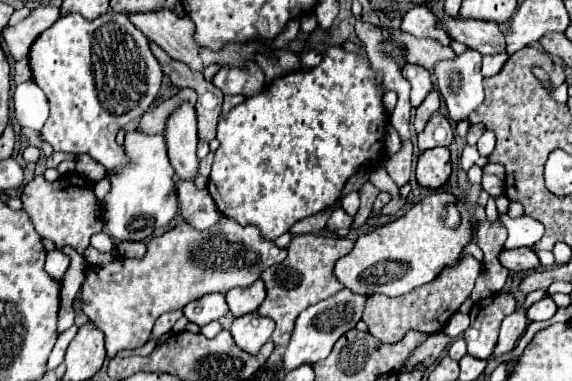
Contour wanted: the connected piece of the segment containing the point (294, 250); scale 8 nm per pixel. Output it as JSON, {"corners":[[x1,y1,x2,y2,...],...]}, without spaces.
{"corners":[[296,235,292,237,288,245,288,257,282,263,262,271,260,277,266,283,266,299,258,307,258,313,274,319,276,323,276,329,272,335,274,345,286,347,286,343,290,341,296,317,306,307,322,299,328,299,330,295,342,289,342,283,338,283,338,279,334,277,334,263,336,259,348,255,352,245,354,243,350,239,340,239,332,235,324,235,324,237,322,235]]}

